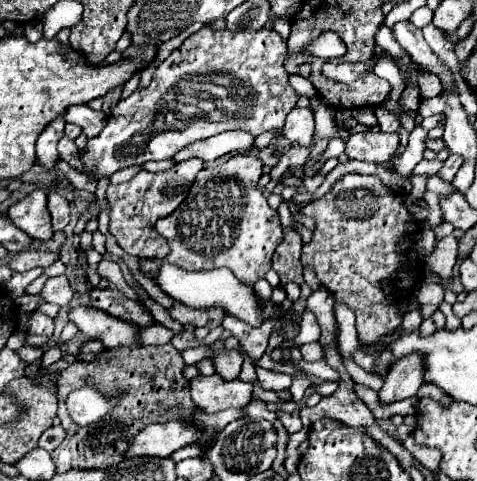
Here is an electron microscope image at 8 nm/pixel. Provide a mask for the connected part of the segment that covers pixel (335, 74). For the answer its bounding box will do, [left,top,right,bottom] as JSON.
[322,53,380,85]

